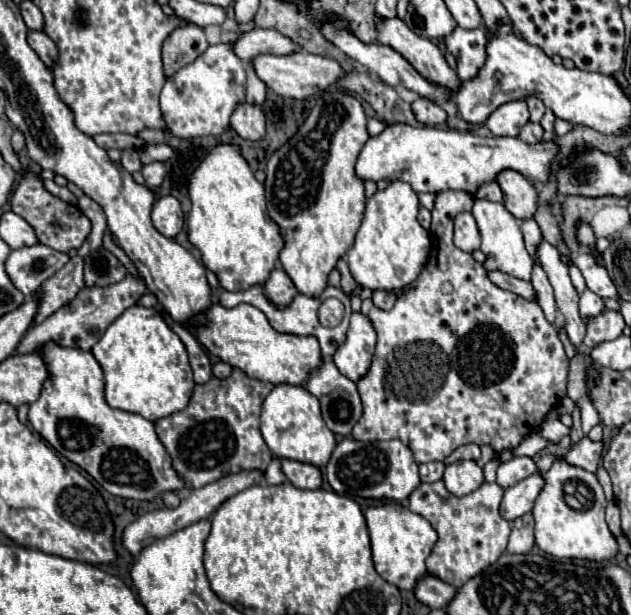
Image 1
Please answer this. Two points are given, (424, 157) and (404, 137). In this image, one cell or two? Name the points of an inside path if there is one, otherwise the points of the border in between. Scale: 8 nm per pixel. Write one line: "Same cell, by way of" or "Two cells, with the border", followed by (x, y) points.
Same cell, by way of (416, 145)

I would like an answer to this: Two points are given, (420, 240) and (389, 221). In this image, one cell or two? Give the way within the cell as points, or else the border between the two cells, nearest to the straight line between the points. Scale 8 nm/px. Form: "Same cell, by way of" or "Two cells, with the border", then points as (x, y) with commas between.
Same cell, by way of (405, 232)

